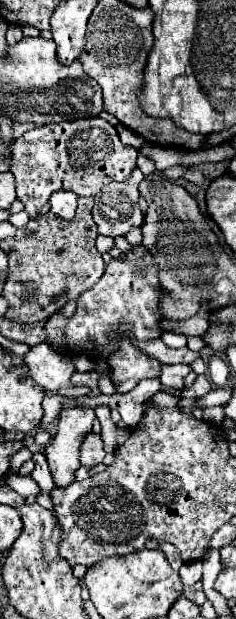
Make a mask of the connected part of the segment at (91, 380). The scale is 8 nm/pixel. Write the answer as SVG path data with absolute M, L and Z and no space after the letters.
M92 371L92 373L74 373L70 381L74 385L88 385L90 389L96 389L96 379L98 379L98 373Z

